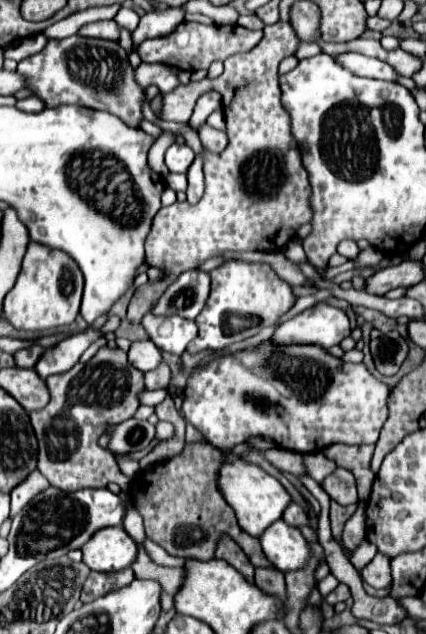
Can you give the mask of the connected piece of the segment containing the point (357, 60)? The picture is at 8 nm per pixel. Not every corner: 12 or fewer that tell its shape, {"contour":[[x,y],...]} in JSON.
{"contour":[[341,53],[335,63],[359,77],[395,81],[397,73],[379,59]]}

